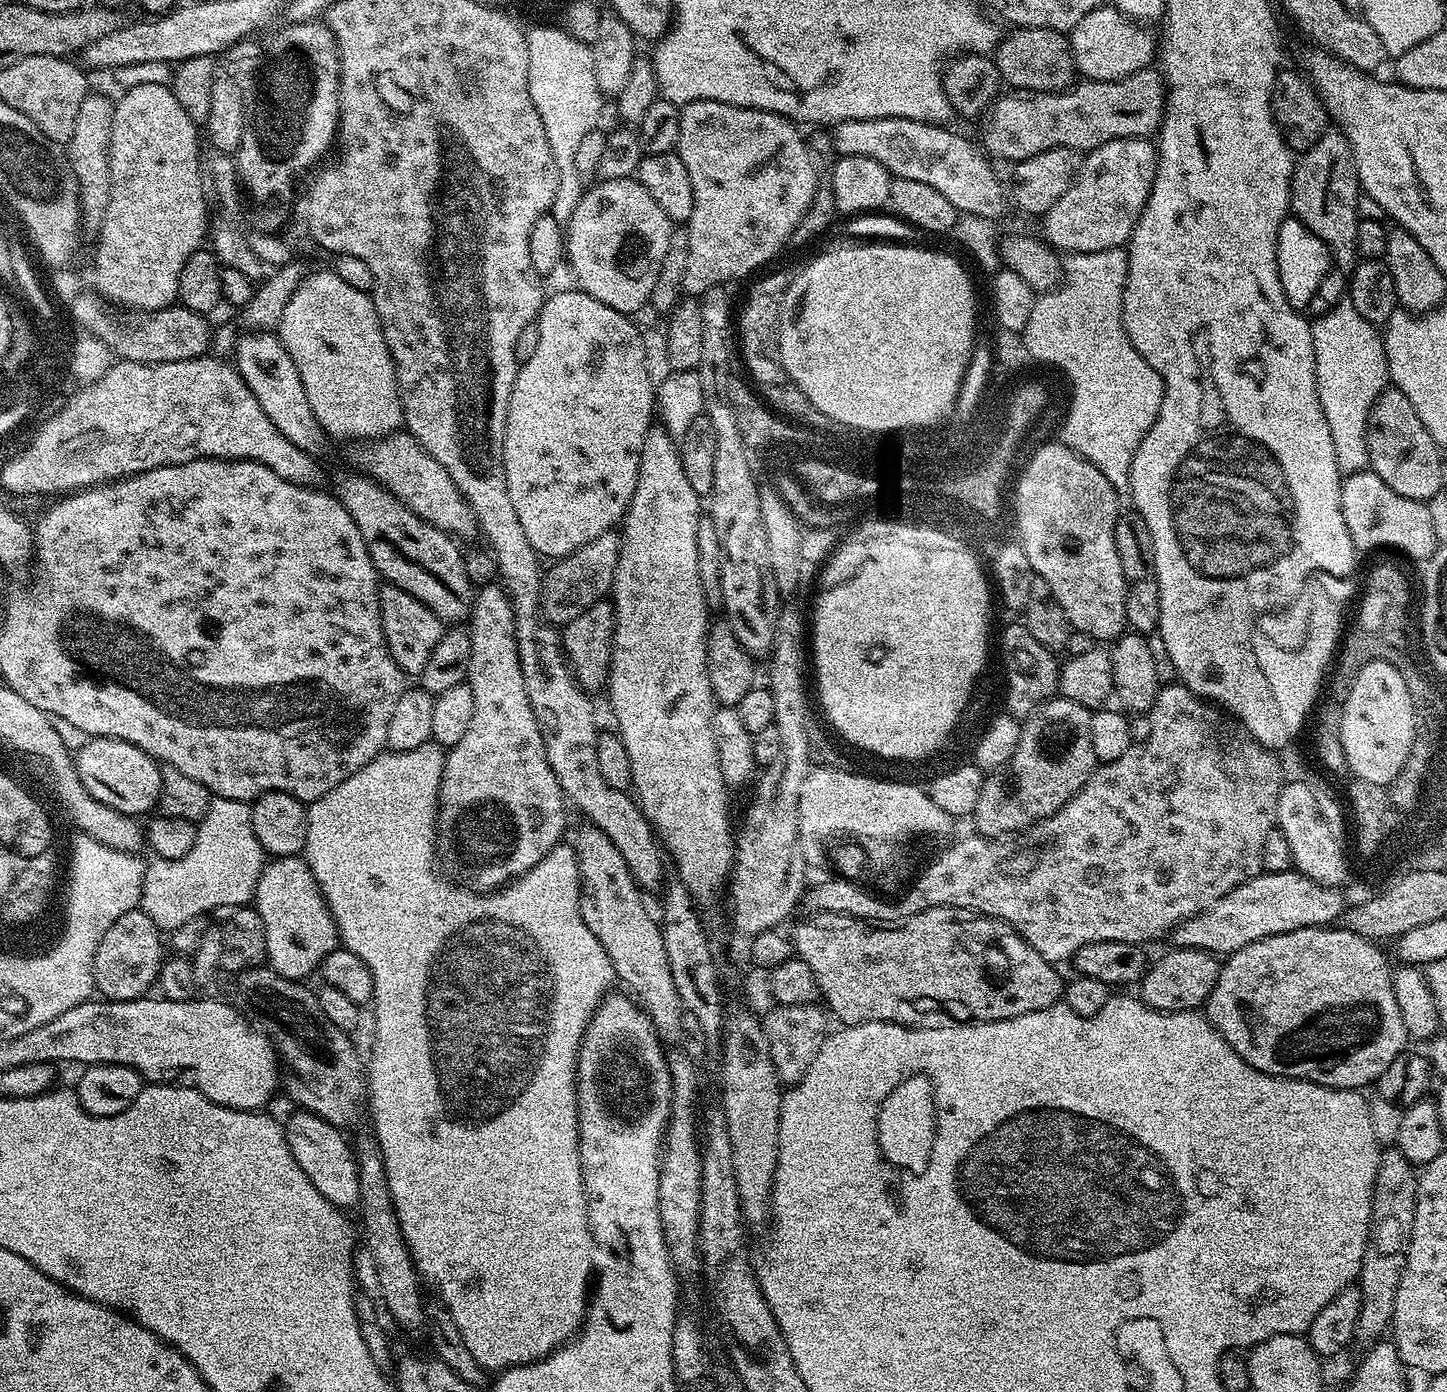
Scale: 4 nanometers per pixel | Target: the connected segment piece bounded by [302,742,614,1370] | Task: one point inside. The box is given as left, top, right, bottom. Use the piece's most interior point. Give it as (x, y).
(482, 999)

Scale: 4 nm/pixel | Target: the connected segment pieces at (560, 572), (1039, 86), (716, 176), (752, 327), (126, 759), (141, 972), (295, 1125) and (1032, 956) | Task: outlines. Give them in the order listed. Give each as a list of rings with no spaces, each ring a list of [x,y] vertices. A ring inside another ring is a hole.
[[[615,531],[602,534],[586,546],[574,550],[569,556],[561,556],[552,569],[543,573],[540,582],[540,610],[543,619],[552,626],[569,624],[582,610],[590,610],[596,600],[605,599],[611,593],[614,570],[618,566],[620,538]]]
[[[1017,28],[994,49],[996,69],[1009,89],[1022,92],[1063,92],[1077,83],[1078,73],[1069,37],[1049,28]]]
[[[695,100],[680,108],[680,133],[674,151],[680,155],[682,162],[686,162],[686,170],[690,174],[690,186],[694,186],[694,210],[691,220],[686,225],[690,238],[690,259],[686,261],[686,274],[680,283],[681,289],[689,297],[699,298],[704,295],[706,290],[728,286],[731,280],[740,280],[743,276],[749,275],[748,277],[751,277],[753,275],[751,272],[755,268],[760,268],[767,260],[774,259],[783,250],[784,243],[787,245],[791,241],[794,230],[798,226],[798,222],[802,222],[806,210],[811,206],[818,187],[816,168],[812,165],[812,156],[808,153],[808,148],[804,145],[799,130],[801,131],[787,116],[763,112],[757,108],[739,108],[713,100]]]
[[[789,271],[772,272],[761,280],[753,279],[744,296],[744,305],[738,308],[738,352],[744,355],[747,375],[753,381],[756,379],[760,386],[783,384],[786,380],[780,357],[780,307],[784,305],[784,295],[792,284],[792,277]]]
[[[97,736],[87,741],[88,745],[79,753],[75,753],[76,773],[82,778],[82,786],[98,802],[110,806],[127,816],[143,817],[143,812],[151,813],[157,807],[160,799],[160,764],[153,757],[148,756],[138,746],[125,740],[111,740],[109,736]]]
[[[143,910],[122,914],[122,918],[118,918],[118,922],[114,922],[106,934],[102,934],[102,942],[98,942],[92,967],[95,991],[105,1000],[141,999],[147,993],[144,991],[157,983],[165,955],[160,936],[162,929]]]
[[[293,1111],[293,1116],[283,1121],[284,1143],[286,1150],[292,1155],[292,1163],[300,1167],[303,1179],[322,1198],[326,1198],[334,1208],[349,1210],[356,1208],[360,1202],[358,1190],[358,1174],[360,1167],[356,1164],[356,1153],[341,1129],[330,1122],[318,1118],[313,1112]]]
[[[938,906],[930,910],[922,910],[910,918],[899,921],[895,926],[873,926],[868,922],[844,922],[841,924],[844,924],[841,928],[827,928],[824,924],[800,924],[793,932],[790,932],[790,941],[795,955],[802,962],[806,962],[806,966],[810,966],[810,970],[814,970],[814,978],[820,986],[820,995],[827,1011],[833,1017],[836,1015],[841,1020],[839,1023],[844,1026],[849,1024],[869,1024],[870,1022],[916,1026],[923,1021],[920,1019],[927,1012],[945,1012],[948,1015],[945,1017],[951,1018],[956,1022],[985,1024],[986,1022],[998,1022],[1006,1018],[1030,1014],[1034,1010],[1046,1010],[1051,1004],[1061,1003],[1064,995],[1066,987],[1065,977],[1060,977],[1056,973],[1057,969],[1054,965],[1046,958],[1042,958],[1042,954],[1038,954],[1038,950],[1034,950],[1034,946],[1027,944],[1006,922],[1002,922],[994,916],[981,916],[979,914],[958,915],[957,909]],[[998,950],[1009,952],[1002,964],[996,964],[993,960],[993,954]]]

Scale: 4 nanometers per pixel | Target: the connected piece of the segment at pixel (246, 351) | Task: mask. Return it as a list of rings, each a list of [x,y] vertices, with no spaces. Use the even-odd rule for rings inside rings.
[[[248,330],[243,334],[245,336],[241,340],[239,337],[234,344],[234,367],[246,382],[250,394],[258,398],[258,406],[262,406],[266,418],[274,422],[278,434],[294,442],[298,450],[302,450],[313,460],[324,462],[332,452],[333,441],[318,418],[314,418],[314,410],[310,410],[310,398],[306,398],[306,386],[302,386],[302,378],[298,374],[298,366],[294,366],[294,358],[290,358],[286,346],[275,331]]]

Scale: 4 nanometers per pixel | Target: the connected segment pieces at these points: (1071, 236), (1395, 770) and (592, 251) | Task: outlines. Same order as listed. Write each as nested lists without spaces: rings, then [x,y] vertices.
[[[1122,138],[1111,140],[1098,146],[1083,157],[1080,173],[1075,182],[1050,206],[1050,210],[1042,217],[1044,223],[1043,239],[1053,249],[1064,254],[1074,252],[1101,252],[1111,248],[1127,245],[1132,237],[1134,226],[1138,222],[1142,209],[1149,207],[1148,195],[1156,173],[1156,144],[1148,138]]]
[[[1372,661],[1362,665],[1342,710],[1343,761],[1350,764],[1354,776],[1361,775],[1374,784],[1395,784],[1416,734],[1414,702],[1402,674],[1389,662]]]
[[[629,178],[626,180],[600,180],[596,185],[589,187],[585,191],[584,197],[578,202],[578,206],[574,210],[574,214],[570,218],[570,222],[566,225],[566,264],[572,267],[572,272],[576,275],[579,291],[590,294],[594,298],[598,298],[598,302],[602,302],[606,306],[610,306],[614,310],[625,314],[633,314],[639,310],[643,304],[647,305],[652,299],[652,291],[654,290],[654,282],[658,282],[658,274],[662,270],[662,258],[666,258],[666,250],[670,246],[670,234],[673,230],[672,221],[666,218],[666,214],[662,214],[662,210],[658,206],[658,202],[654,202],[654,198],[650,198],[650,194],[646,194],[646,190],[642,187],[639,180]]]

